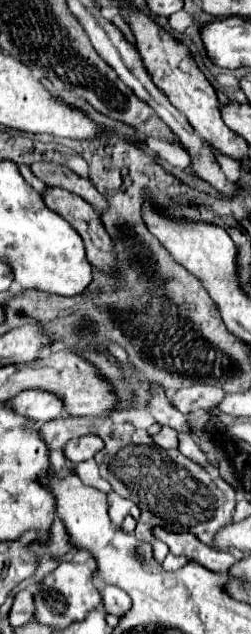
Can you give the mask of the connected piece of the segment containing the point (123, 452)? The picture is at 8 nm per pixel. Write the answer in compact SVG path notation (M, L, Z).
M69 417L69 419L55 419L55 421L47 421L39 427L43 439L47 441L49 449L59 449L63 447L69 439L73 437L83 437L83 435L97 435L105 441L105 449L95 457L99 469L101 469L101 477L105 477L111 483L111 489L125 497L131 499L139 509L141 509L141 519L137 523L135 535L137 539L143 541L151 541L153 539L153 527L167 527L167 531L189 531L193 533L199 541L211 545L215 533L227 525L227 521L233 517L235 511L235 489L225 483L217 473L211 473L197 465L195 461L183 457L179 453L179 449L163 449L159 445L153 443L153 439L149 437L147 431L133 427L131 423L113 423L107 417Z

